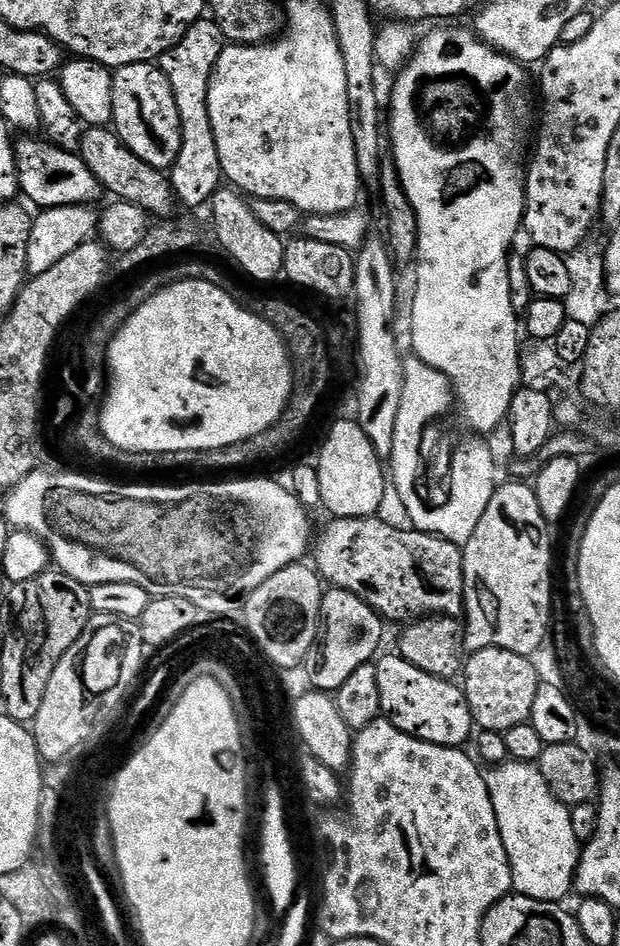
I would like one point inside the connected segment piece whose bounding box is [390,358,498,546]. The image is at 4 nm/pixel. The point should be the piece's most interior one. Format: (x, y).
(426, 394)

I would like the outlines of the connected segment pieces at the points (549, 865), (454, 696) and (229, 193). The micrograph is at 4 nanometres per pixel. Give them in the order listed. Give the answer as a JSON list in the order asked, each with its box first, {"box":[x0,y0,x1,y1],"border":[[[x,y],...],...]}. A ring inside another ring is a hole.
[{"box":[486,762,582,902],"border":[[[500,762],[487,769],[486,779],[488,793],[494,802],[494,814],[498,818],[498,830],[502,834],[502,846],[506,846],[508,865],[512,868],[512,887],[526,898],[534,898],[542,902],[567,901],[568,891],[573,891],[576,883],[576,867],[580,865],[582,842],[575,836],[567,804],[558,802],[554,794],[550,794],[550,786],[546,786],[546,778],[542,778],[536,764],[517,764]]]},{"box":[375,654,474,749],"border":[[[399,654],[392,656],[381,655],[375,661],[378,670],[378,698],[383,719],[389,720],[395,728],[418,738],[422,742],[430,742],[447,748],[463,749],[464,743],[471,741],[474,736],[472,711],[468,700],[464,696],[464,689],[459,683],[452,680],[443,680],[434,674],[426,674],[426,670],[418,670],[410,662],[403,660]]]},{"box":[212,186,285,280],"border":[[[231,186],[221,187],[212,195],[212,224],[216,227],[216,236],[228,256],[252,280],[272,280],[284,271],[285,241],[274,230],[262,226],[258,218],[254,218],[251,203],[237,189]]]}]

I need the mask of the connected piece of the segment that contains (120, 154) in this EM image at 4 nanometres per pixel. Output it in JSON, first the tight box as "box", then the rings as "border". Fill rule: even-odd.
{"box":[78,127,178,218],"border":[[[85,127],[78,155],[86,162],[86,166],[90,166],[90,174],[98,178],[101,189],[105,193],[113,192],[112,196],[117,201],[133,203],[154,218],[173,215],[172,207],[177,207],[178,201],[172,195],[171,179],[161,169],[146,166],[146,162],[142,162],[138,154],[130,151],[111,127]]]}

